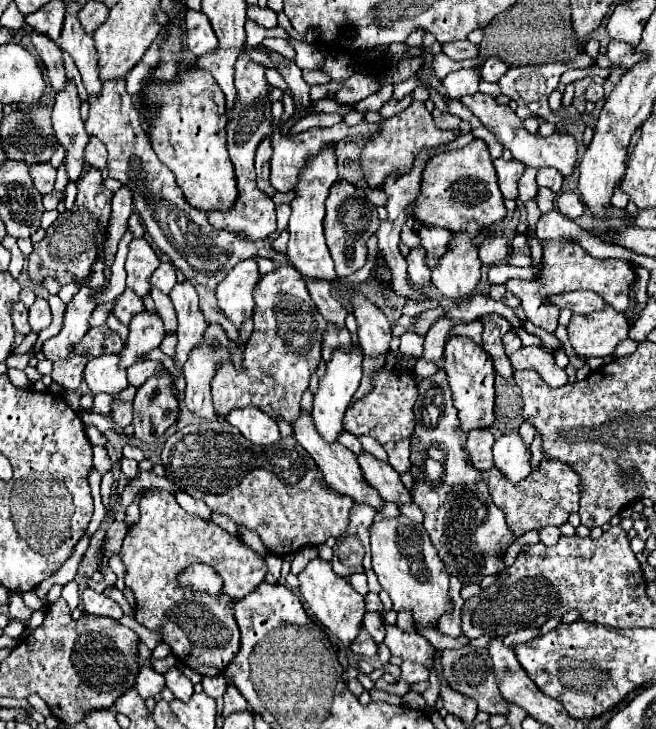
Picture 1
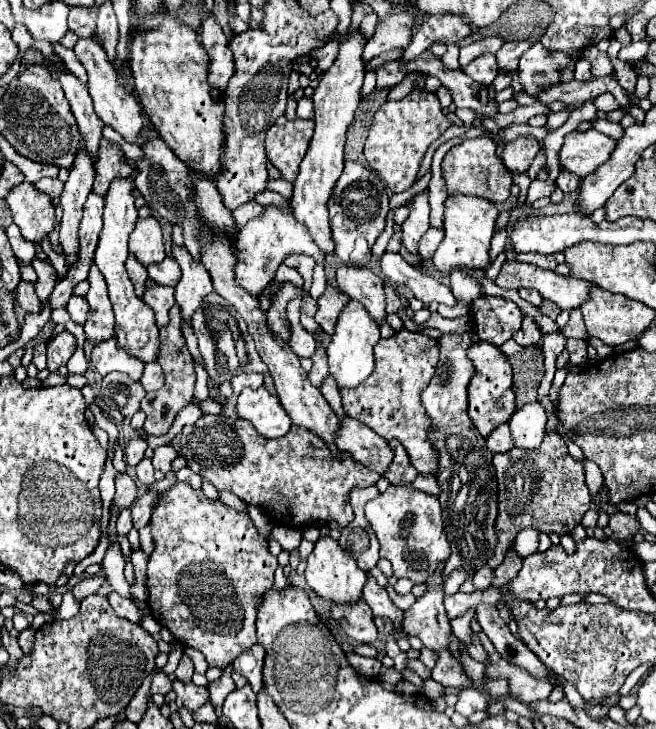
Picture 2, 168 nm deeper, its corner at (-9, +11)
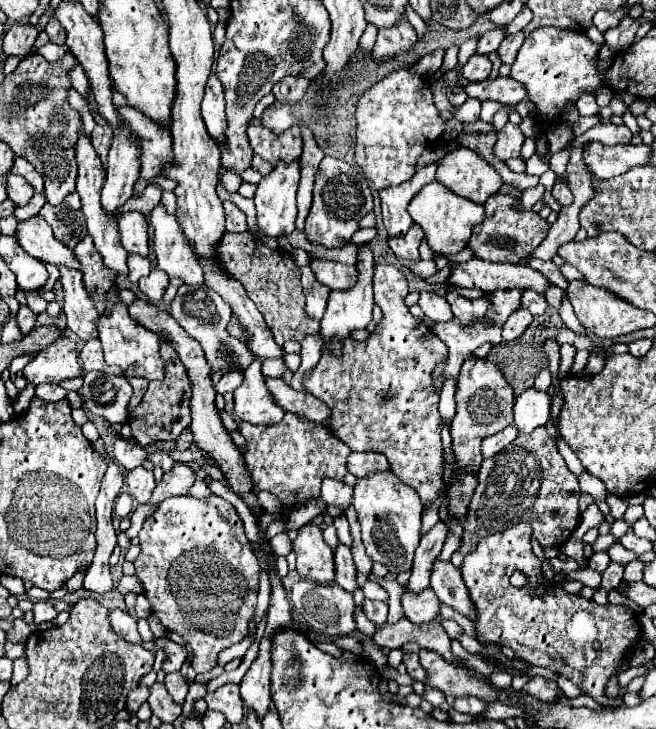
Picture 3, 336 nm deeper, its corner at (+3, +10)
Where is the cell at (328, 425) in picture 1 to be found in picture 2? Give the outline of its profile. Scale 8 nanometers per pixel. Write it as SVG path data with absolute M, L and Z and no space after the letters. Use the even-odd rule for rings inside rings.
M352 300L340 314L340 320L336 324L336 332L332 334L332 342L328 346L328 366L330 366L330 376L336 380L338 390L342 388L356 388L360 382L364 382L372 368L374 368L374 346L380 340L380 330L378 324L368 316L366 308Z

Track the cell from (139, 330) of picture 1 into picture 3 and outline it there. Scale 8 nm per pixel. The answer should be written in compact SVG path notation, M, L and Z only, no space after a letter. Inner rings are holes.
M154 267L154 269L150 271L150 275L146 275L146 277L142 277L142 279L138 281L140 297L144 297L146 301L152 301L154 305L160 305L162 295L164 295L168 283L170 283L170 281L168 281L168 275L162 273L162 269Z

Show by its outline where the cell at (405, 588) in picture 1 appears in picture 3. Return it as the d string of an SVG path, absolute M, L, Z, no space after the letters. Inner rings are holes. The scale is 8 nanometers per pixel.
M374 471L356 481L352 503L362 525L362 543L368 557L386 565L392 575L408 571L412 567L414 551L420 541L420 497L416 497L416 493L392 471Z

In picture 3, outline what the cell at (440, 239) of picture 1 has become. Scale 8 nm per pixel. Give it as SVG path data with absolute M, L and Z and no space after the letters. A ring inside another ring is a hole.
M412 225L410 231L402 237L388 237L388 247L394 251L396 257L400 259L408 259L408 261L416 261L420 259L420 253L418 253L418 247L424 239L424 233L418 225Z

